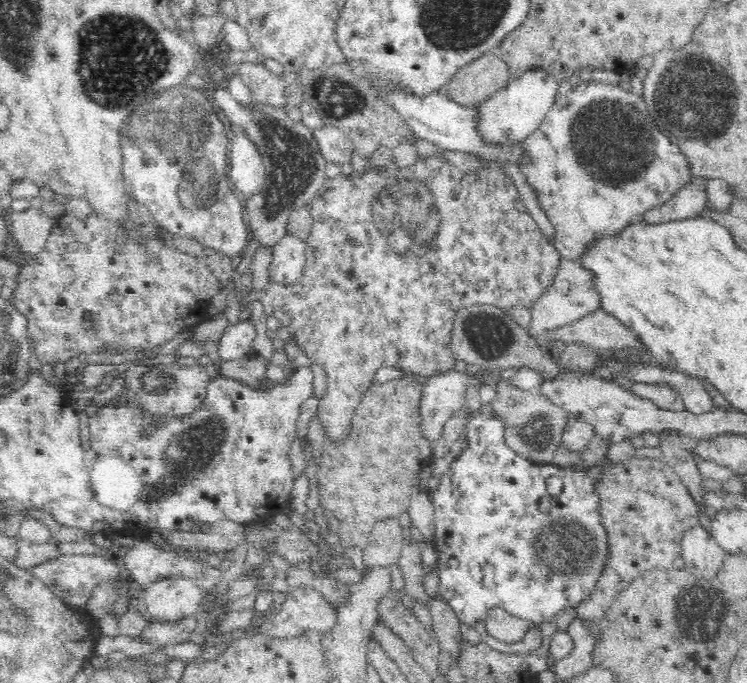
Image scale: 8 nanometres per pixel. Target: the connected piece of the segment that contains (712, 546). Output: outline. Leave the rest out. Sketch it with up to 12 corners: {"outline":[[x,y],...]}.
{"outline":[[698,522],[682,532],[686,570],[710,579],[726,551]]}

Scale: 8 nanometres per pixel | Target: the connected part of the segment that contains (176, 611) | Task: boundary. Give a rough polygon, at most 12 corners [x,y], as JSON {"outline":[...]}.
{"outline":[[193,580],[146,585],[145,614],[162,622],[192,617],[203,594]]}

